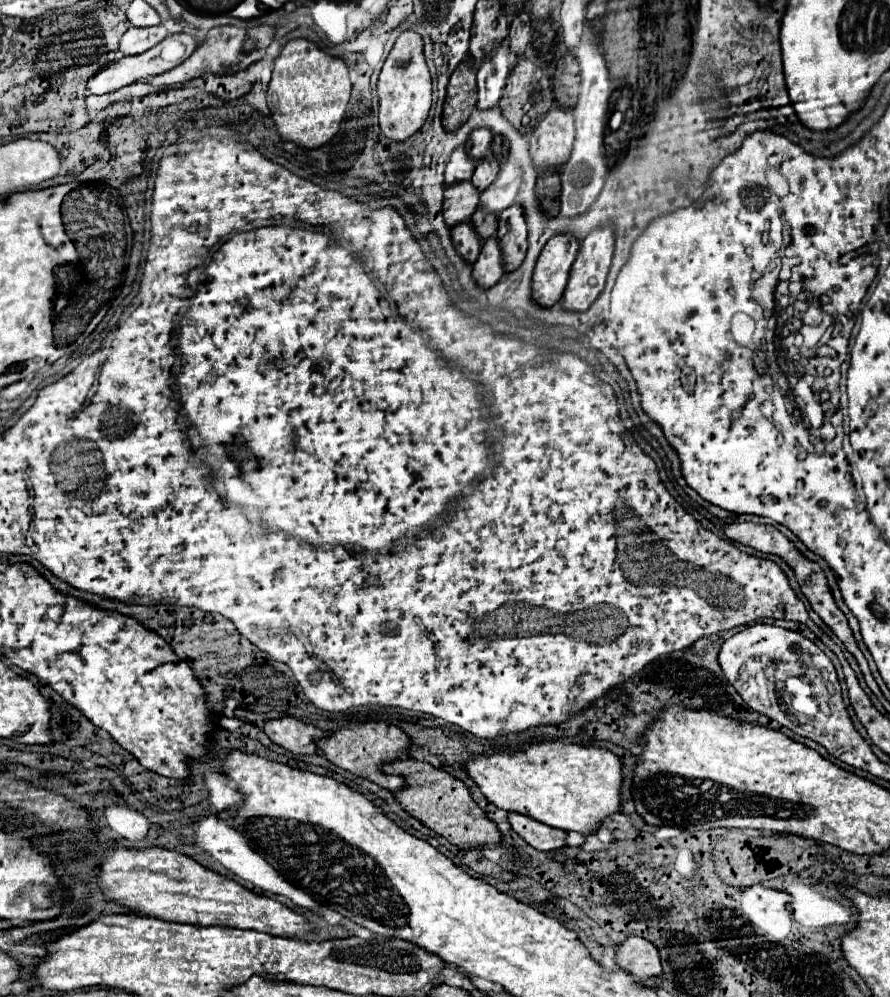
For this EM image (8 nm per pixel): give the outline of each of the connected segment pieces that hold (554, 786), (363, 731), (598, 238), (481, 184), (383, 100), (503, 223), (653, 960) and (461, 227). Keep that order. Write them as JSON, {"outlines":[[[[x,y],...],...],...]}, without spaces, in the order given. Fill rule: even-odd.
{"outlines":[[[[550,742],[550,744],[536,744],[530,746],[526,752],[516,754],[492,754],[492,756],[474,756],[466,764],[468,774],[480,786],[482,794],[506,812],[528,814],[530,818],[548,824],[552,828],[560,828],[566,832],[580,832],[588,836],[604,824],[604,818],[622,812],[622,762],[616,754],[606,748],[594,746],[578,746],[568,742]]],[[[366,722],[366,724],[350,724],[350,728],[340,728],[336,734],[328,736],[328,738],[320,738],[316,742],[316,746],[324,752],[324,756],[336,764],[342,770],[348,770],[356,776],[368,778],[372,782],[376,782],[382,788],[388,788],[392,792],[398,792],[400,788],[404,788],[406,780],[402,776],[388,776],[382,766],[400,758],[408,756],[408,748],[410,748],[410,738],[398,728],[398,726],[388,726],[382,722]]],[[[604,224],[604,228],[594,228],[582,240],[582,248],[580,248],[580,252],[578,252],[574,264],[572,264],[570,280],[566,284],[564,298],[562,298],[562,306],[566,310],[576,310],[576,312],[588,310],[588,306],[598,298],[598,294],[602,292],[604,282],[606,282],[612,252],[614,252],[614,228],[612,228],[612,224]]],[[[492,154],[484,156],[484,160],[478,162],[478,166],[476,166],[474,174],[472,174],[472,184],[474,184],[478,190],[488,188],[488,186],[494,182],[498,170],[500,170],[498,160],[496,160]]],[[[404,30],[394,48],[390,50],[380,78],[378,78],[378,98],[380,98],[380,130],[390,140],[402,142],[418,132],[428,118],[432,106],[432,80],[424,60],[424,40],[414,30]]],[[[512,204],[504,212],[500,212],[496,236],[504,252],[504,270],[516,270],[522,264],[528,248],[528,226],[524,220],[524,208],[520,208],[520,204]]],[[[630,936],[620,944],[620,950],[616,952],[616,964],[638,976],[638,978],[648,978],[648,976],[660,976],[662,974],[662,964],[660,964],[660,954],[652,942],[640,936]]],[[[456,224],[456,228],[452,228],[452,240],[458,254],[466,262],[474,262],[478,258],[482,240],[476,236],[476,232],[472,232],[472,224]]]]}

